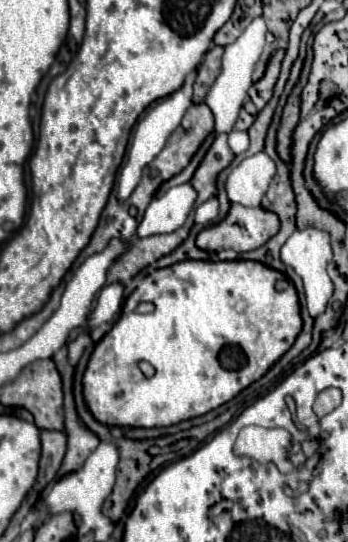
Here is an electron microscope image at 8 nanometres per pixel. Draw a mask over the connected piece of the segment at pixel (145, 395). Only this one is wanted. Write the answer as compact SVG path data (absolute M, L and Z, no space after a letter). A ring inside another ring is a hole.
M181 261L181 263L175 263L175 265L167 267L167 269L157 269L151 275L147 275L141 281L141 285L127 297L127 301L123 305L123 311L121 311L121 317L117 319L117 323L111 327L111 331L95 347L95 351L93 351L91 359L89 359L87 371L83 375L85 401L87 401L87 407L91 409L91 413L95 415L95 419L105 423L105 425L111 425L111 427L167 427L167 425L181 423L185 419L193 419L193 417L205 415L211 409L217 409L219 405L223 405L229 399L233 399L239 391L249 387L253 381L261 379L291 349L291 345L295 343L297 335L303 329L301 305L299 305L297 289L289 281L287 289L277 291L275 285L277 285L279 279L283 279L283 273L279 273L277 269L267 269L267 265L259 265L259 261ZM139 303L153 303L155 311L139 313L137 311ZM139 361L149 361L155 367L157 373L151 379L147 379L141 373L139 365L137 365Z

